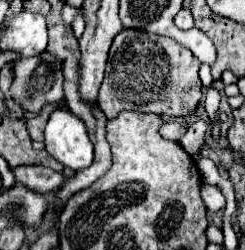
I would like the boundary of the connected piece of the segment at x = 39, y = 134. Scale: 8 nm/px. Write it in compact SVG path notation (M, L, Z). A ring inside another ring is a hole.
M60 100L58 104L46 104L46 108L42 108L40 112L26 112L26 110L22 110L24 120L26 120L26 128L28 128L28 134L30 134L32 140L44 142L44 126L46 126L46 120L48 120L50 112L54 112L56 108L66 108L66 102Z

